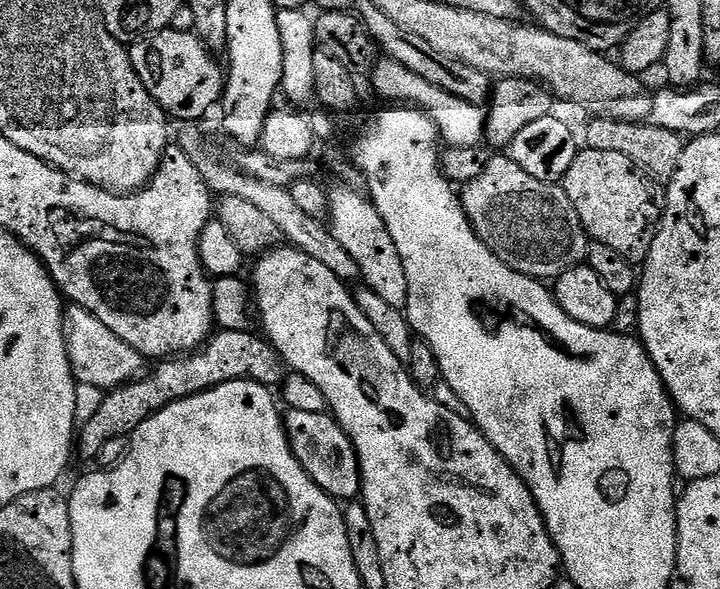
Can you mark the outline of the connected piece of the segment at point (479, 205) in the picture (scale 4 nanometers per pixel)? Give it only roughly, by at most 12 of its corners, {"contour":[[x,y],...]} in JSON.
{"contour":[[493,155],[459,197],[480,241],[552,282],[588,259],[564,187]]}

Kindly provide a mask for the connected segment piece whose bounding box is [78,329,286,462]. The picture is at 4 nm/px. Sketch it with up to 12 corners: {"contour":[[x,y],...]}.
{"contour":[[228,329],[105,391],[79,425],[78,456],[182,398],[250,379],[276,390],[271,340]]}

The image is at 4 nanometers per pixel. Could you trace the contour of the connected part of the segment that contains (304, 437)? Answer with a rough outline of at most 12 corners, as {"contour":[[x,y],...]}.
{"contour":[[288,410],[298,462],[337,502],[360,496],[360,459],[323,412]]}

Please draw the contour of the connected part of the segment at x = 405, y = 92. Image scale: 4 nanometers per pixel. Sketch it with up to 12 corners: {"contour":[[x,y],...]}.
{"contour":[[387,58],[370,72],[377,94],[419,108],[447,147],[485,143],[477,105]]}

